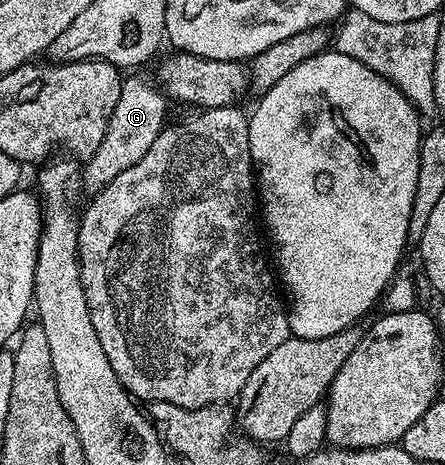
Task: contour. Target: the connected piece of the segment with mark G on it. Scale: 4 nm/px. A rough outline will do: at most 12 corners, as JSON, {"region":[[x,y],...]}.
{"region":[[127,75],[82,188],[100,192],[166,127],[169,97]]}

